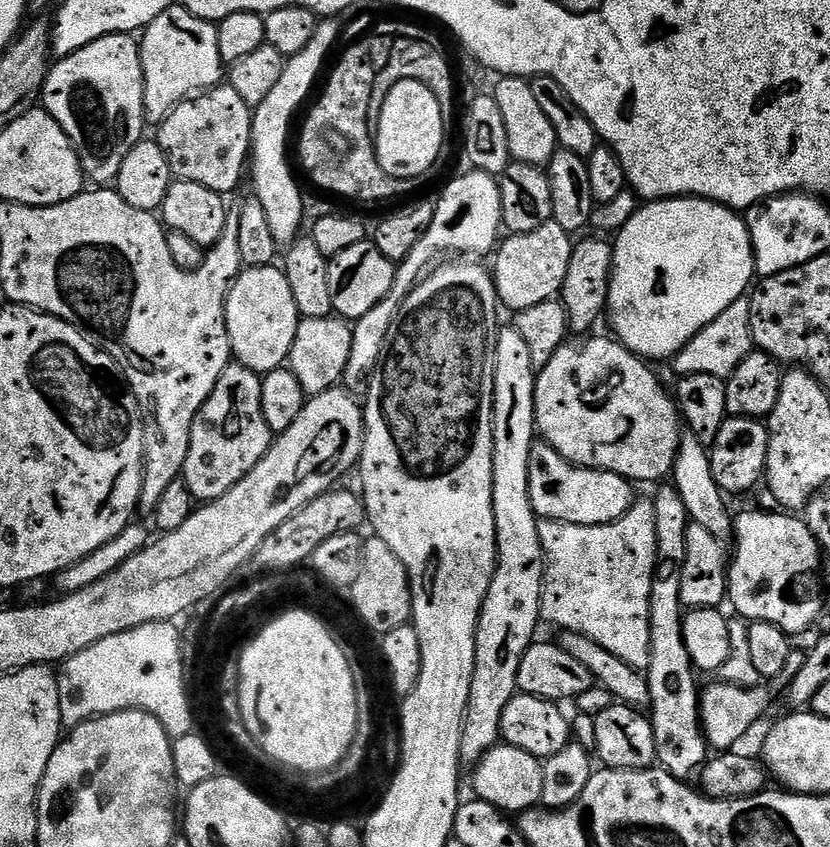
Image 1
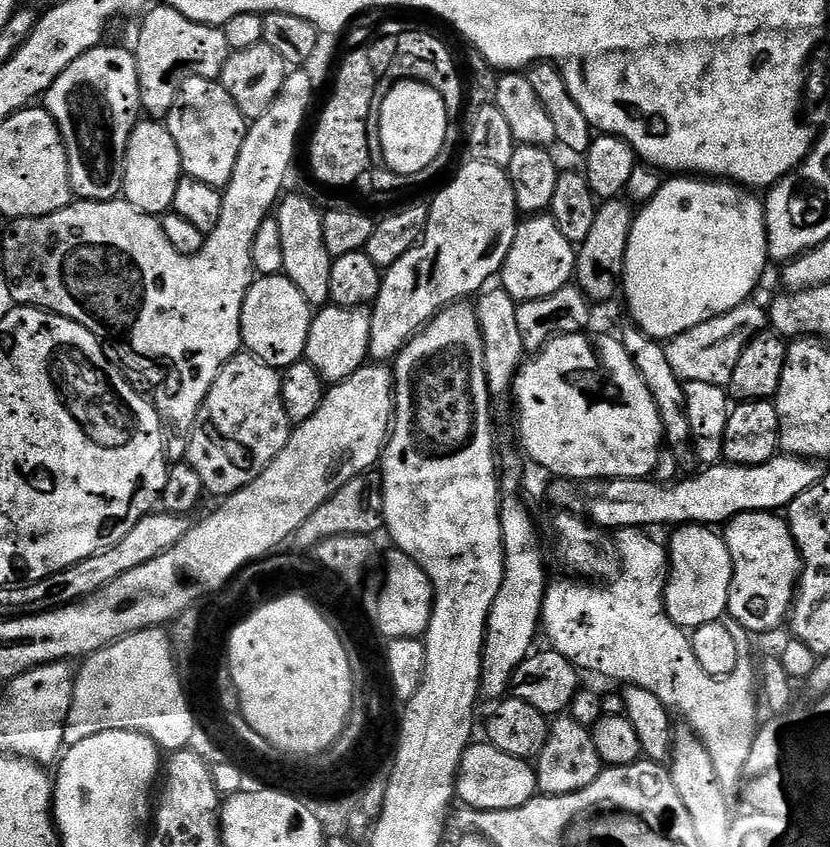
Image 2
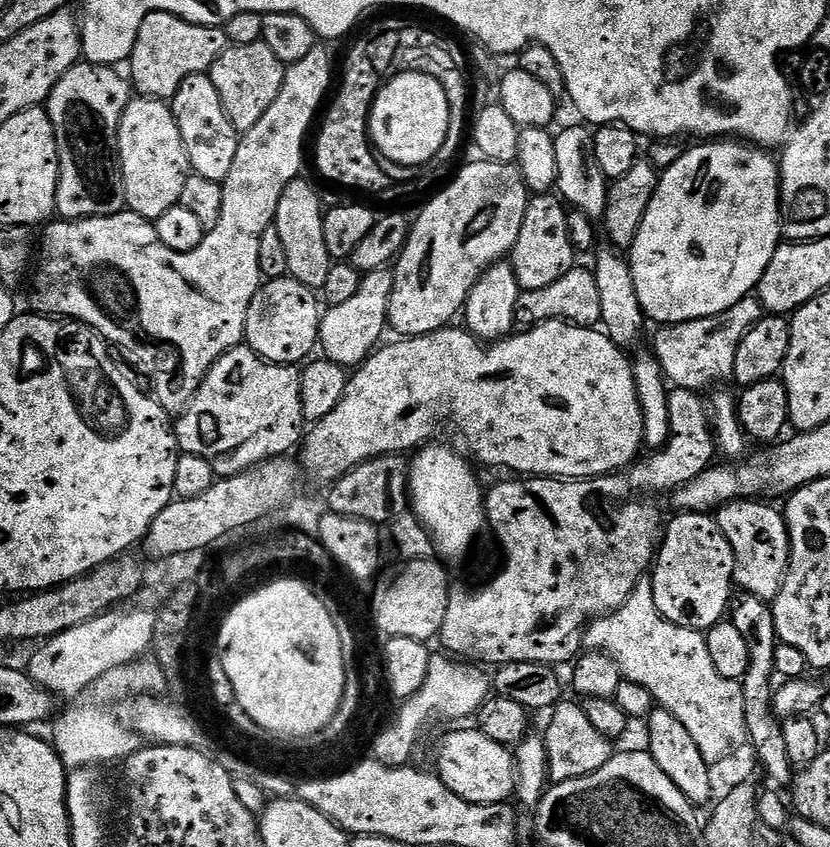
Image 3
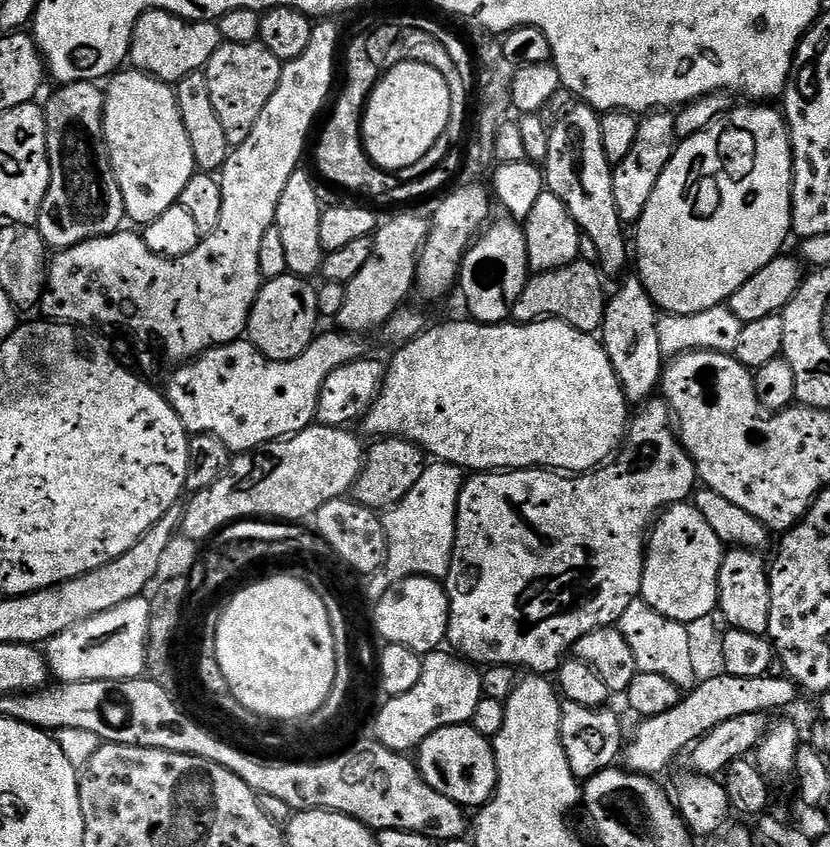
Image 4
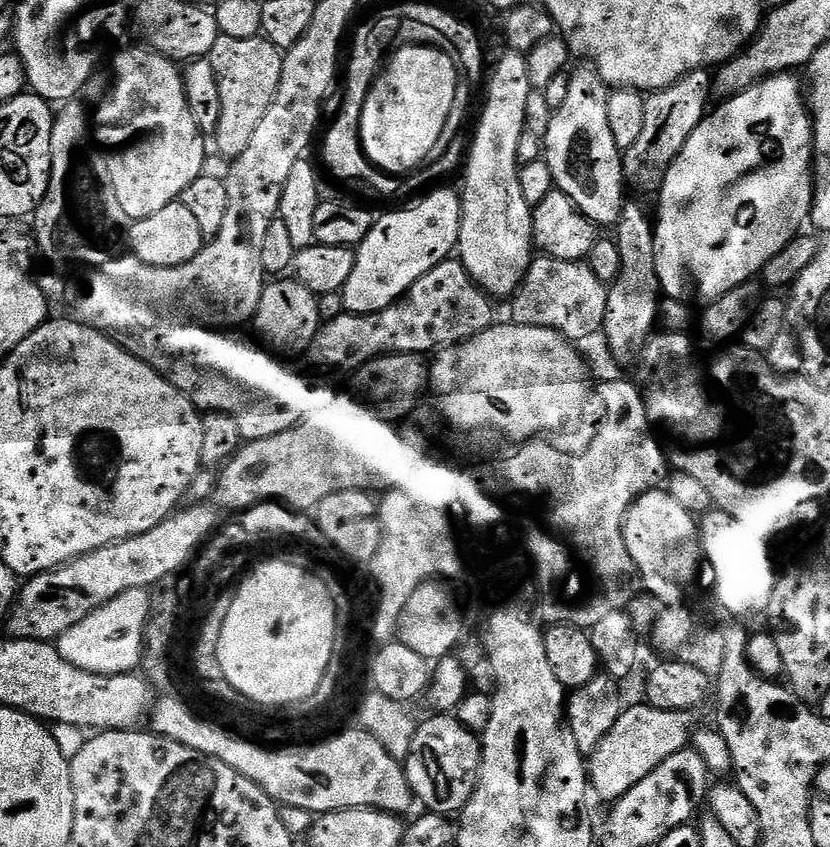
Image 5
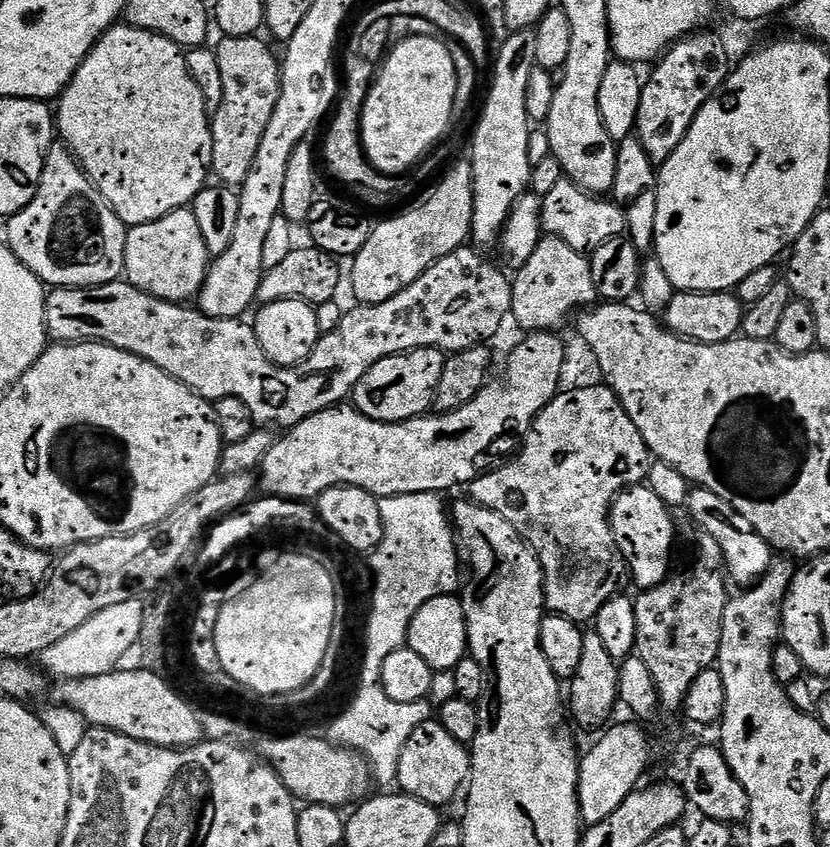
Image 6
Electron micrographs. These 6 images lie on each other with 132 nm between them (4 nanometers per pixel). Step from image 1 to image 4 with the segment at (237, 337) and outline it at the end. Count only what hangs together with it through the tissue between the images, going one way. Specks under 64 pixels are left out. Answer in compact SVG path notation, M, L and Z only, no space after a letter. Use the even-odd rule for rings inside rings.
M285 274L273 280L264 280L260 285L260 292L252 311L248 313L247 339L253 344L267 360L293 360L298 358L310 346L310 342L316 339L318 327L316 323L322 320L318 310L318 298L316 288L305 277Z

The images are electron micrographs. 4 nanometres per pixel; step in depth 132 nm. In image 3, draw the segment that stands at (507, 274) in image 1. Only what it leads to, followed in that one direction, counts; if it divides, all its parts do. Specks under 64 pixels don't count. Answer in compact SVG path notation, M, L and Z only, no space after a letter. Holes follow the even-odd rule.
M536 194L529 199L522 230L518 230L518 242L514 242L510 253L510 263L521 289L542 290L542 286L558 282L577 263L578 253L568 233L568 213L559 195Z

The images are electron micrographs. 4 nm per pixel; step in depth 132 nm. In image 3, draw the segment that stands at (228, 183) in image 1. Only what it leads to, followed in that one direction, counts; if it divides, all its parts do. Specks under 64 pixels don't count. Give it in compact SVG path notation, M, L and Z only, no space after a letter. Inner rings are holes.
M199 72L172 96L170 107L174 114L174 122L178 122L178 134L182 134L182 146L186 146L188 167L195 175L210 178L210 182L223 182L230 174L230 166L234 166L234 154L238 154L241 133L226 118L226 110L222 110L222 100L218 98L218 90L207 72Z

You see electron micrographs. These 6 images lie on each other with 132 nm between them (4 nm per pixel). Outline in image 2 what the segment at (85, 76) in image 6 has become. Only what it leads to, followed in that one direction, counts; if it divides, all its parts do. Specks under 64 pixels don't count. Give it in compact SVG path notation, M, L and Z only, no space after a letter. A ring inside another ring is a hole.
M156 118L141 119L126 146L123 199L146 214L163 217L172 207L181 175L178 146L174 146L174 138L170 138L167 127Z

